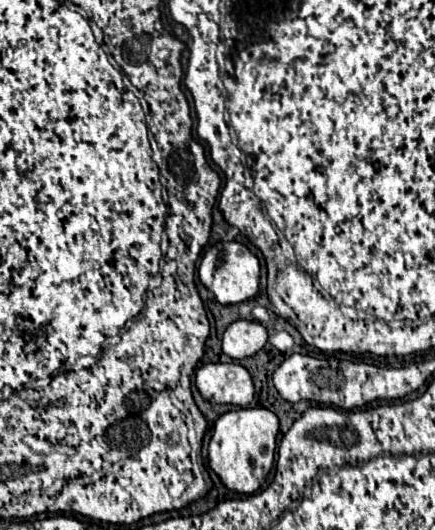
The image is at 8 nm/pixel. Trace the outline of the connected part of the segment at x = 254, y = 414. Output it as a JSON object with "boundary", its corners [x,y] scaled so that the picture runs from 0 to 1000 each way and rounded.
{"boundary":[[[536,772],[494,794],[490,821],[476,843],[480,881],[499,892],[508,911],[545,930],[577,934],[614,904],[628,881],[632,828],[641,813],[641,791],[618,772]]]}

